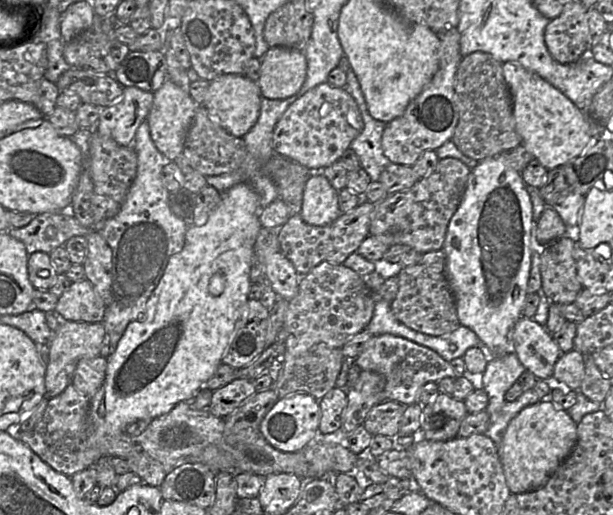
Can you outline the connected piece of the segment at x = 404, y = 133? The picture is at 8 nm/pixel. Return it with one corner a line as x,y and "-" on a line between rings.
458,28
436,34
440,39
439,67
422,92
407,106
404,114
387,123
382,134
382,149
391,163
412,166
427,150
436,150
453,137
459,120
454,88
457,68
463,58
460,53

